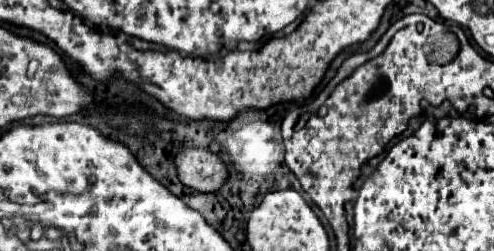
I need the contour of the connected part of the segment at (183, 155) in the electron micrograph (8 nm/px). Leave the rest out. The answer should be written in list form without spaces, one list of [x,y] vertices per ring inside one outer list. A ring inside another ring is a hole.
[[[183,149],[177,157],[179,179],[197,191],[217,191],[227,179],[223,161],[205,149]]]

